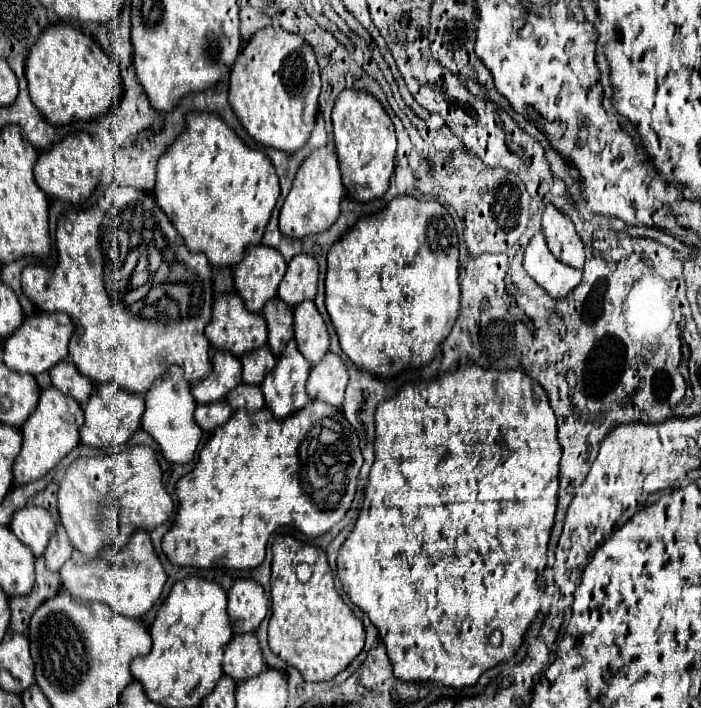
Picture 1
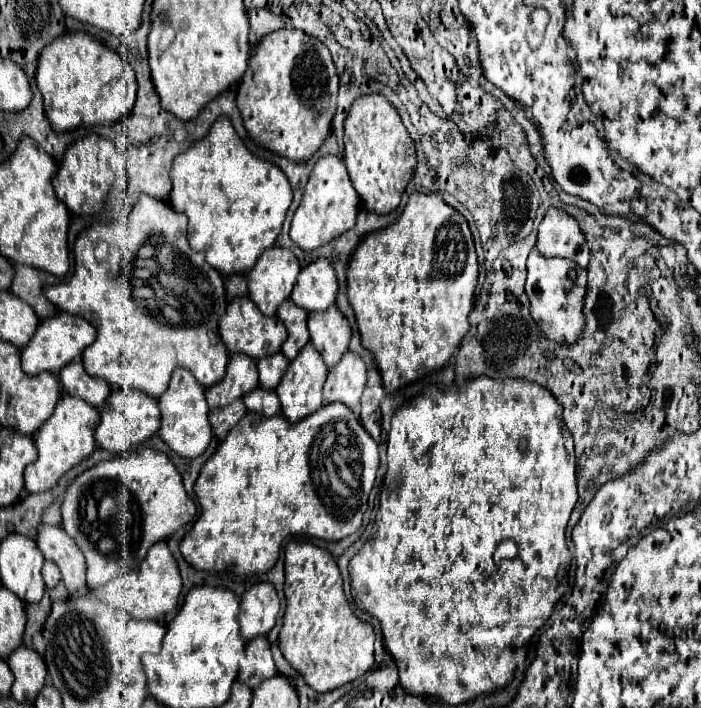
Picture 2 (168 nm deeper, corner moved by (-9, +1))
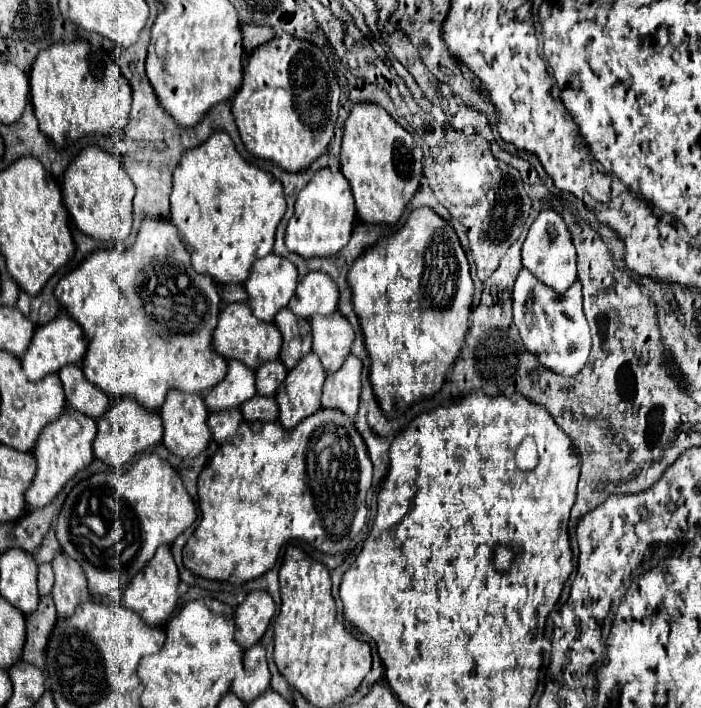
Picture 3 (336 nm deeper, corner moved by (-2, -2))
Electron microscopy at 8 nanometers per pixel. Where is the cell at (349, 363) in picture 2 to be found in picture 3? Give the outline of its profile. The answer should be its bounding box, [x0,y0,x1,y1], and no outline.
[322,355,362,417]

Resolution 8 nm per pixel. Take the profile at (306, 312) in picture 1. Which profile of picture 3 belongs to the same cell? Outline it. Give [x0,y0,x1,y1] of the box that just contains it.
[310,311,354,373]

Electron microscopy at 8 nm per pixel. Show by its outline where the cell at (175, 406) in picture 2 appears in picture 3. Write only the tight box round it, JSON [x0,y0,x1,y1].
[160,389,210,457]

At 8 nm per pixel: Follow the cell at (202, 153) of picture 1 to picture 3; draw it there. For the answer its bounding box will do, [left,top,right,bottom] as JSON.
[170,131,286,283]

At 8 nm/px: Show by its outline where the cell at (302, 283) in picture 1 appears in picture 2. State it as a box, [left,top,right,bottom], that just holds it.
[291,258,337,312]

